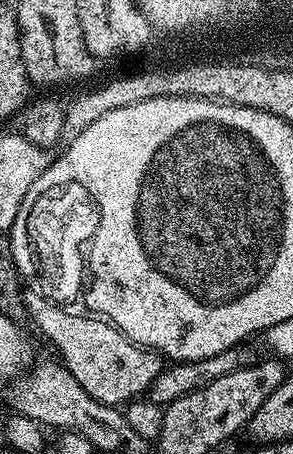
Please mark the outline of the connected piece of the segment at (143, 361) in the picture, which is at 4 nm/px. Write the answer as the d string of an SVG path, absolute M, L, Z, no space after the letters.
M30 290L26 292L26 311L29 319L34 319L34 324L58 347L61 363L96 398L96 402L101 404L112 404L115 406L125 405L131 400L137 400L149 389L157 376L162 373L164 367L164 357L161 351L151 350L139 345L133 344L119 328L114 327L109 320L99 318L94 314L77 314L73 316L73 311L67 310L63 305L54 303L53 300L47 300L41 292Z

